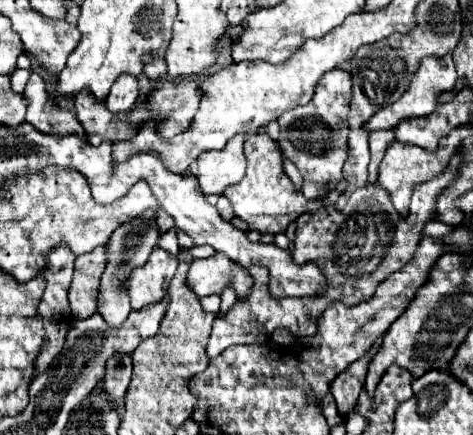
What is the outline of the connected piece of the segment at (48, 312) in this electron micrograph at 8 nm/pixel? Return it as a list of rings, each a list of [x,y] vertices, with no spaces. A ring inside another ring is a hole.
[[[58,245],[54,247],[54,251],[50,251],[50,269],[44,271],[42,275],[46,277],[48,285],[46,285],[46,291],[44,291],[44,297],[42,297],[42,303],[38,307],[38,315],[42,317],[44,325],[46,325],[46,337],[50,339],[46,343],[46,347],[40,351],[38,359],[36,359],[36,371],[34,375],[40,375],[48,369],[48,365],[52,363],[52,359],[62,351],[62,345],[64,345],[64,337],[66,337],[66,331],[70,327],[70,309],[68,309],[68,287],[70,287],[70,281],[72,281],[72,269],[74,269],[74,255],[72,251],[66,247],[66,245]]]

